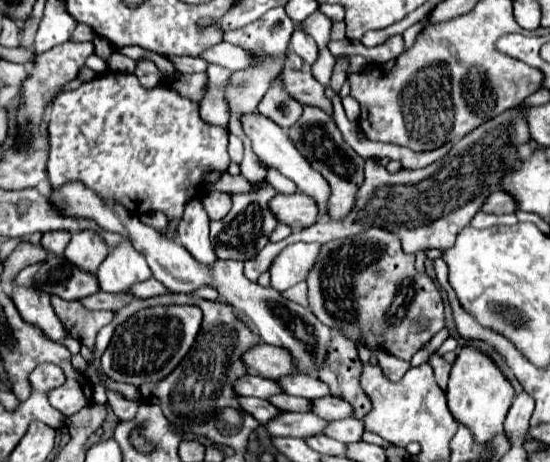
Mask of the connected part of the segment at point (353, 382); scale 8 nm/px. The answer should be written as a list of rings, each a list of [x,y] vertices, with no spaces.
[[[333,334],[331,350],[329,350],[329,354],[327,354],[327,366],[321,368],[319,378],[329,386],[331,396],[343,398],[345,402],[351,404],[351,408],[353,408],[353,418],[357,418],[357,420],[363,420],[363,418],[371,412],[371,400],[369,400],[369,396],[365,394],[365,390],[361,388],[361,382],[359,382],[361,372],[363,372],[363,364],[361,364],[361,360],[359,360],[355,342],[343,338],[341,334]]]

